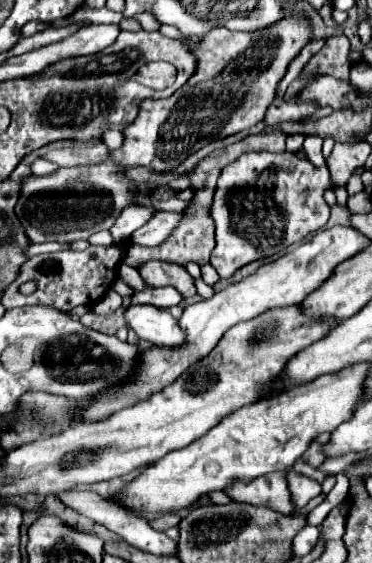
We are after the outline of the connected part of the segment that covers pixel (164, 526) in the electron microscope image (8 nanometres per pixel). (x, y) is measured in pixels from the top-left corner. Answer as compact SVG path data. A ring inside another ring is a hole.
M159 515L159 517L151 519L151 521L149 521L149 525L151 525L153 529L157 529L157 531L167 531L169 527L177 525L179 521L181 521L181 517L179 517L179 515Z

